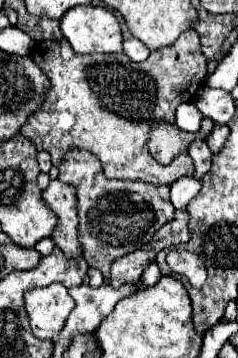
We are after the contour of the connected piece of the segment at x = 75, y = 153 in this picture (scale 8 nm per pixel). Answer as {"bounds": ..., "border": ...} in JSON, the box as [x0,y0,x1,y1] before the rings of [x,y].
{"bounds":[58,150,174,284],"border":[[[70,150],[58,166],[60,180],[76,186],[78,192],[78,240],[82,244],[84,260],[102,272],[104,284],[110,280],[110,264],[124,254],[134,252],[146,244],[162,224],[174,218],[174,206],[170,202],[170,186],[130,182],[130,180],[108,180],[102,172],[100,160],[86,150]]]}

